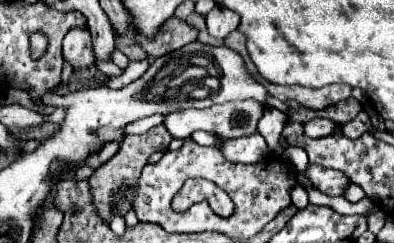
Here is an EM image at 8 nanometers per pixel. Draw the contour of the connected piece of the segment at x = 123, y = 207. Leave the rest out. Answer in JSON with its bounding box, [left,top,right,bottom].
[88,124,172,222]

